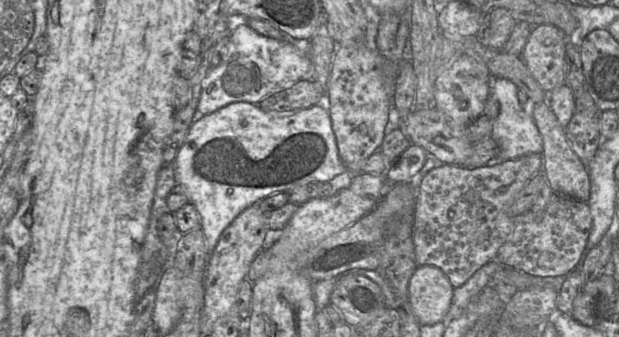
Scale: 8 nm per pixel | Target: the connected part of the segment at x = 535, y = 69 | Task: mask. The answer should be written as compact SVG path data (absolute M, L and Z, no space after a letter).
M538 24L531 28L520 54L530 74L546 93L565 83L566 39L557 27Z

